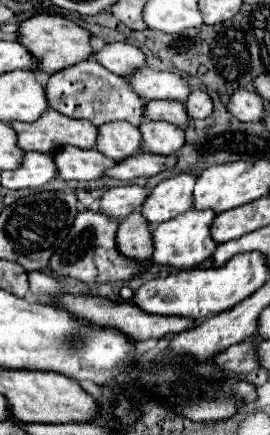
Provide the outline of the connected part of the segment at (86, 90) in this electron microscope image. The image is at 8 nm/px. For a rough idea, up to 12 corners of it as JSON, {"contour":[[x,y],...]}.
{"contour":[[94,58],[52,74],[50,106],[140,126],[146,102]]}

